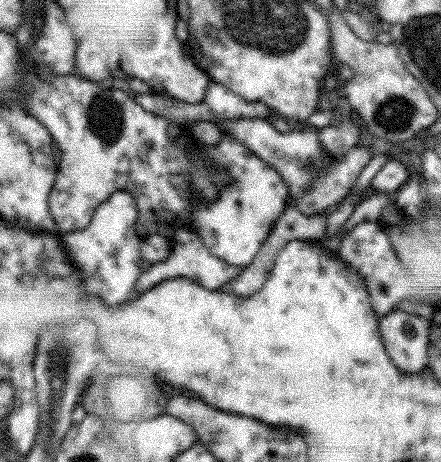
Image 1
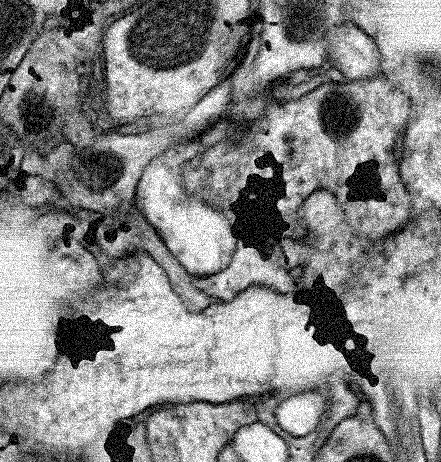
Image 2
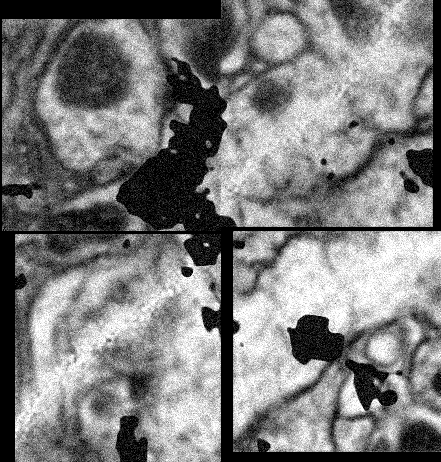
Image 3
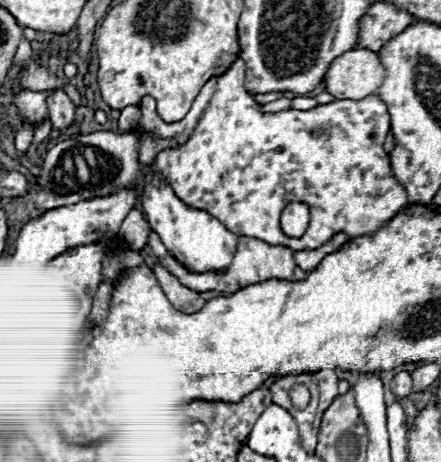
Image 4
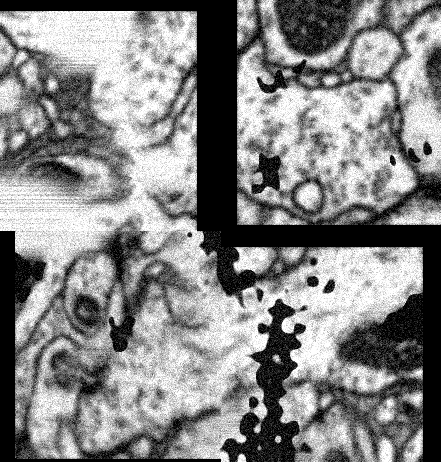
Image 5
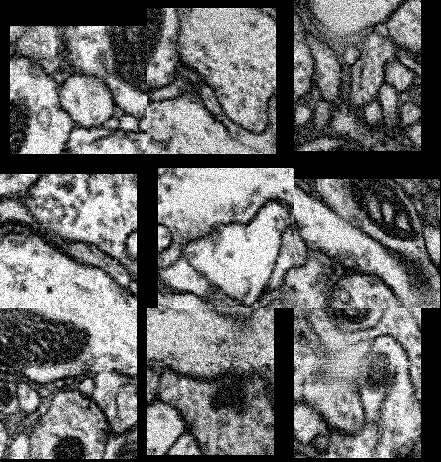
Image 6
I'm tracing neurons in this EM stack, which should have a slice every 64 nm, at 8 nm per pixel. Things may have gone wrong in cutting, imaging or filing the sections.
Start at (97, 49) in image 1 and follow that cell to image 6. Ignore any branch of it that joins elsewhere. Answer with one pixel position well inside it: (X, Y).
(84, 99)

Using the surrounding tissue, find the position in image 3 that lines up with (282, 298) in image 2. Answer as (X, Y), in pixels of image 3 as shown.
(329, 246)

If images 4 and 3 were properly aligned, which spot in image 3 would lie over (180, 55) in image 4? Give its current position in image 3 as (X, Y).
(123, 105)

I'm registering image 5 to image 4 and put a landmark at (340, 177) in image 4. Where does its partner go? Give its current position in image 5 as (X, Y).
(355, 159)

